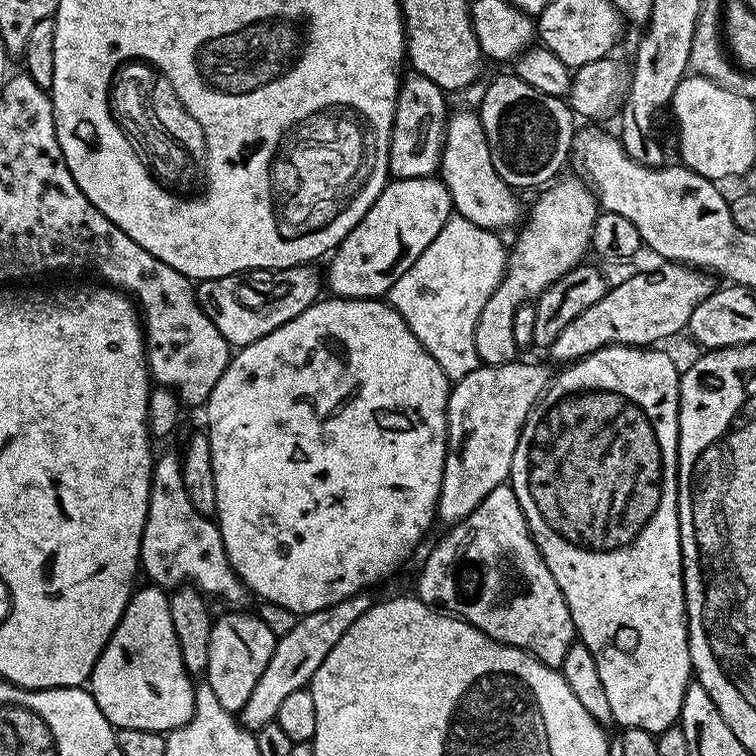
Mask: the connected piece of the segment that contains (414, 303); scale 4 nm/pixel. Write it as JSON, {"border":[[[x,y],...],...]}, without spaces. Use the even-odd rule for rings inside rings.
{"border":[[[453,215],[446,222],[446,226],[442,226],[438,238],[434,238],[434,242],[430,242],[430,246],[422,250],[414,266],[410,266],[410,270],[406,270],[406,274],[402,274],[402,278],[398,278],[394,286],[390,286],[386,297],[387,303],[394,310],[398,310],[398,314],[402,314],[406,326],[414,330],[414,338],[422,342],[424,349],[432,355],[434,362],[438,362],[438,366],[442,366],[452,382],[461,380],[466,374],[481,367],[478,350],[474,346],[478,314],[482,314],[482,306],[486,306],[490,294],[494,294],[494,290],[500,285],[504,276],[504,265],[508,263],[506,244],[496,236],[499,235],[495,231],[478,226],[465,216]]]}

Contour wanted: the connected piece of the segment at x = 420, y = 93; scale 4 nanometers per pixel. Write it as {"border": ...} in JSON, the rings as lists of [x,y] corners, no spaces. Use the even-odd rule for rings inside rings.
{"border":[[[408,74],[400,81],[400,93],[396,99],[396,109],[394,110],[394,126],[392,127],[392,137],[388,147],[388,171],[395,179],[405,180],[406,178],[422,178],[431,176],[439,169],[440,155],[444,149],[444,135],[448,129],[448,117],[450,107],[446,101],[444,89],[439,88],[430,78]]]}

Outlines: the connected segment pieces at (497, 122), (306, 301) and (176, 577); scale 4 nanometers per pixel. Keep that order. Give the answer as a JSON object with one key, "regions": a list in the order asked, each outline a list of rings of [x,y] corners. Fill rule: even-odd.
{"regions":[[[[515,74],[489,79],[487,85],[486,98],[482,98],[478,115],[486,130],[491,162],[499,177],[514,190],[540,188],[551,183],[574,152],[578,127],[572,109],[561,97],[534,90],[530,82],[522,82]]],[[[307,264],[293,268],[253,268],[250,272],[236,272],[217,280],[202,280],[195,285],[196,300],[229,345],[253,344],[270,334],[270,330],[278,330],[278,326],[290,322],[290,318],[298,318],[302,310],[321,299],[322,276],[314,269]]],[[[172,452],[157,455],[152,465],[152,485],[148,499],[146,526],[142,530],[140,566],[153,585],[165,590],[175,590],[184,585],[200,589],[205,597],[217,596],[228,603],[232,610],[249,607],[248,587],[238,578],[230,566],[222,542],[220,526],[215,519],[198,514],[182,486],[181,457]]]]}

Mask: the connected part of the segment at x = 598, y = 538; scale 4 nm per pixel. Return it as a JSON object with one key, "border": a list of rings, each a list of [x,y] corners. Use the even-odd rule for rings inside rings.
{"border":[[[614,344],[599,348],[589,356],[569,363],[552,377],[540,399],[530,410],[518,438],[518,450],[514,450],[510,483],[522,506],[524,520],[534,542],[566,598],[566,606],[572,615],[572,627],[579,643],[594,654],[598,674],[610,702],[612,718],[621,729],[641,728],[653,734],[665,732],[680,719],[682,698],[693,679],[690,650],[688,649],[688,617],[684,611],[684,583],[682,582],[682,554],[678,530],[678,498],[682,491],[680,463],[678,462],[678,410],[680,409],[681,369],[656,346],[629,346]]]}

